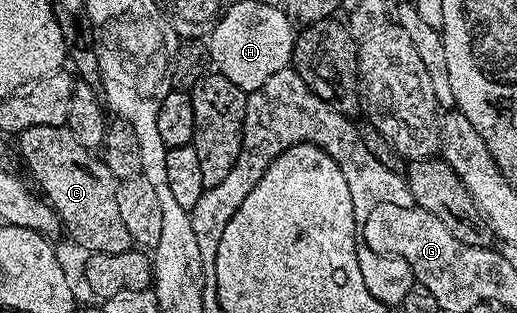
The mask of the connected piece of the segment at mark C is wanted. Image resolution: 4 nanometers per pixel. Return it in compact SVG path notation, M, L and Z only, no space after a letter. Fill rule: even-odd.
M67 124L28 127L23 133L17 134L16 149L21 160L22 157L26 160L26 165L34 176L33 184L40 190L41 196L53 206L58 213L64 233L66 229L67 235L76 244L83 245L90 253L123 253L131 249L132 242L128 235L128 227L124 227L124 219L120 219L120 206L116 204L118 181L115 180L103 158L95 150L80 143Z

